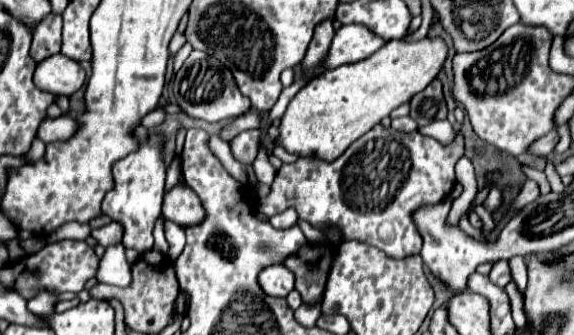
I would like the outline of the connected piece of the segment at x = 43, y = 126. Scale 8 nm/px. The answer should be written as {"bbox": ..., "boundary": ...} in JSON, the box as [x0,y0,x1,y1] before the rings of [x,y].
{"bbox":[38,115,77,144],"boundary":[[[62,115],[56,119],[45,118],[40,124],[38,130],[38,137],[46,144],[55,141],[68,140],[77,129],[77,123],[75,120],[67,115]]]}

